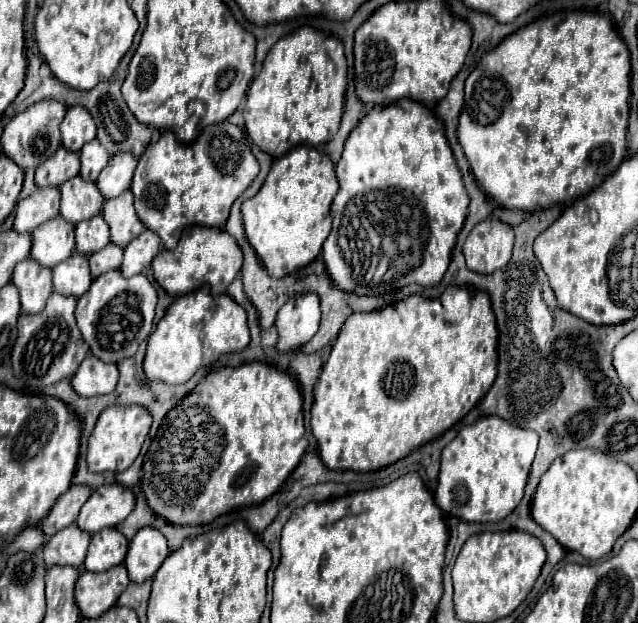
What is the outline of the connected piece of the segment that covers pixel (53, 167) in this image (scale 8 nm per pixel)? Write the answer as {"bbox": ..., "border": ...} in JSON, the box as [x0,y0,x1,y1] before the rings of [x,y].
{"bbox":[34,147,80,187],"border":[[[58,147],[58,151],[50,159],[46,159],[42,167],[36,169],[34,183],[36,187],[60,187],[64,181],[78,175],[78,171],[80,171],[78,153]]]}

